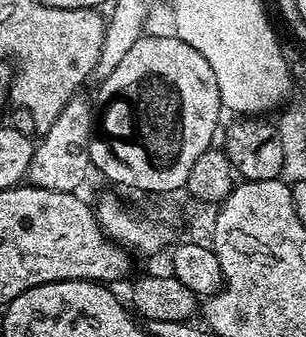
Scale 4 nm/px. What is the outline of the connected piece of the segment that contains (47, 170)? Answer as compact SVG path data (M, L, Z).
M76 93L64 104L60 116L56 116L56 124L41 135L40 141L34 147L32 164L28 168L26 178L29 185L48 188L56 192L69 194L81 191L86 177L92 174L90 165L90 135L94 132L94 103L82 99L81 93Z

